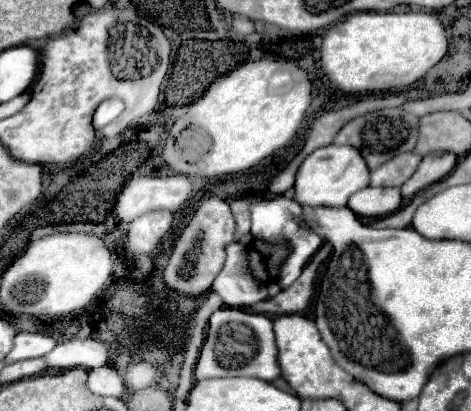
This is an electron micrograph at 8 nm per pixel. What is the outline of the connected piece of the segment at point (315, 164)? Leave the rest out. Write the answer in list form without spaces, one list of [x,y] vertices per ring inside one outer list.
[[[325,146],[317,152],[313,152],[305,162],[299,166],[297,176],[295,176],[295,196],[293,200],[299,206],[309,206],[309,208],[341,208],[347,204],[349,196],[355,194],[357,190],[363,190],[369,184],[369,168],[361,156],[357,156],[355,148],[349,146]]]

